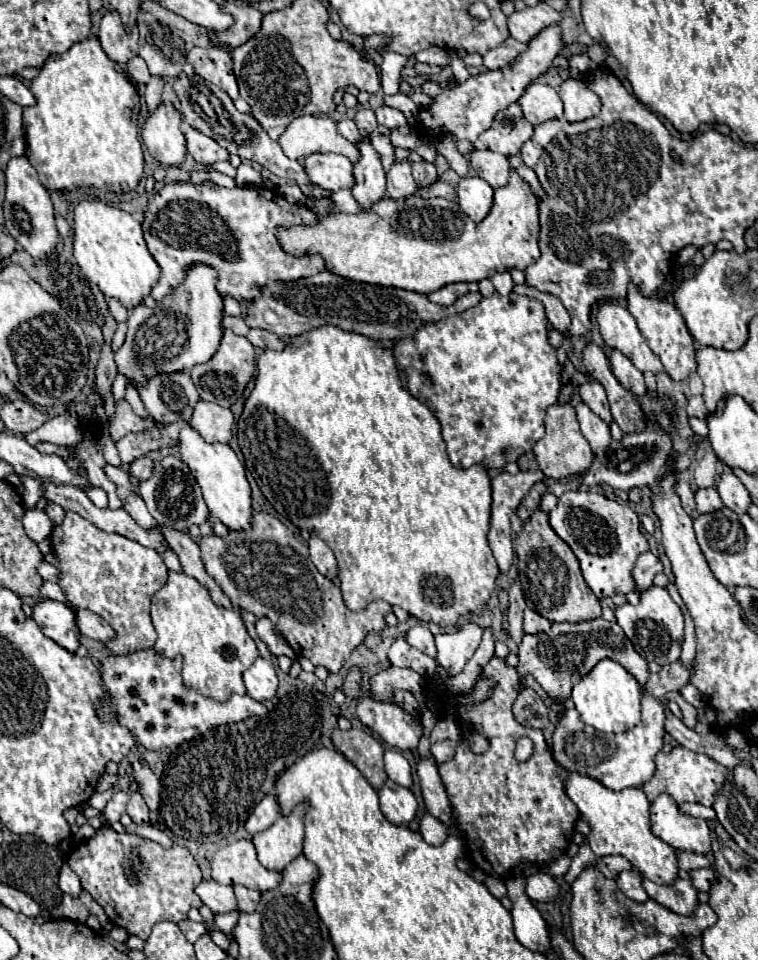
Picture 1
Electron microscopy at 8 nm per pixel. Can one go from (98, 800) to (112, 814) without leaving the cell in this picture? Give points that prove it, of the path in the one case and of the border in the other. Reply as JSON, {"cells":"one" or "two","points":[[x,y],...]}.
{"cells":"two","points":[[102,812],[105,808],[105,805],[111,800],[111,797],[113,797],[113,795],[115,794],[115,791]]}

